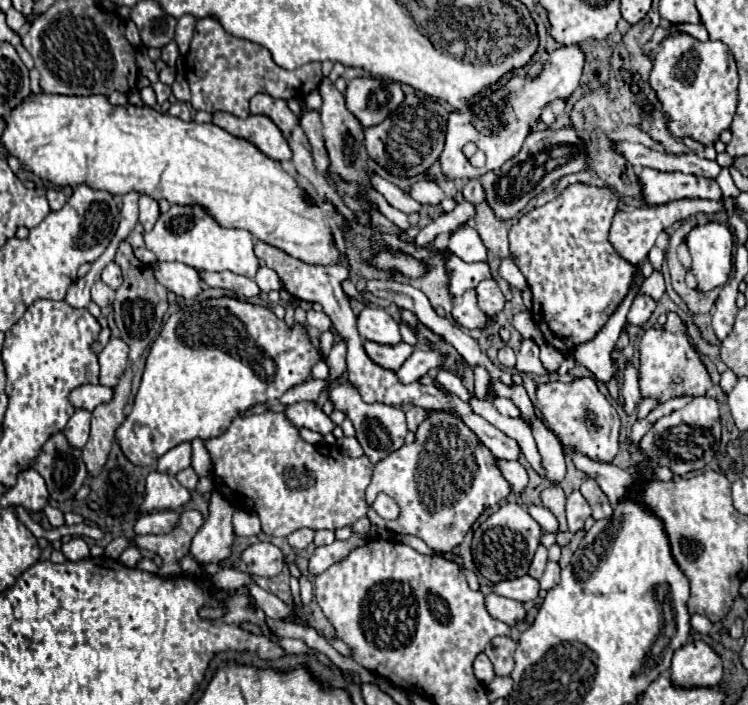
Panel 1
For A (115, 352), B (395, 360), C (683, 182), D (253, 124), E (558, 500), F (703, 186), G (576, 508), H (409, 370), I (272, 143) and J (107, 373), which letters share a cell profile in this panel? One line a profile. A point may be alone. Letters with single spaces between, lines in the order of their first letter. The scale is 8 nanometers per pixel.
A J
B
C F
D I
E
G
H

